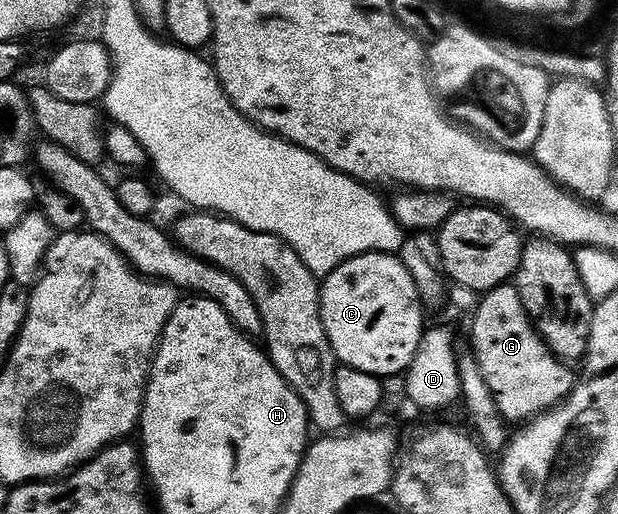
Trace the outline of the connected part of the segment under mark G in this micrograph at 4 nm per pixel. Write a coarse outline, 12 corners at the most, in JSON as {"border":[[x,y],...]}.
{"border":[[513,283],[470,318],[472,355],[507,423],[560,404],[576,373]]}

